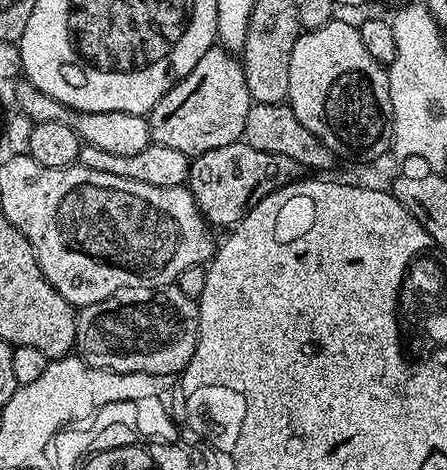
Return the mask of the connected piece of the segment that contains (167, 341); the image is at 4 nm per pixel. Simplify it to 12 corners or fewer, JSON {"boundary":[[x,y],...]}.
{"boundary":[[175,284],[77,312],[96,369],[183,374],[199,304]]}

